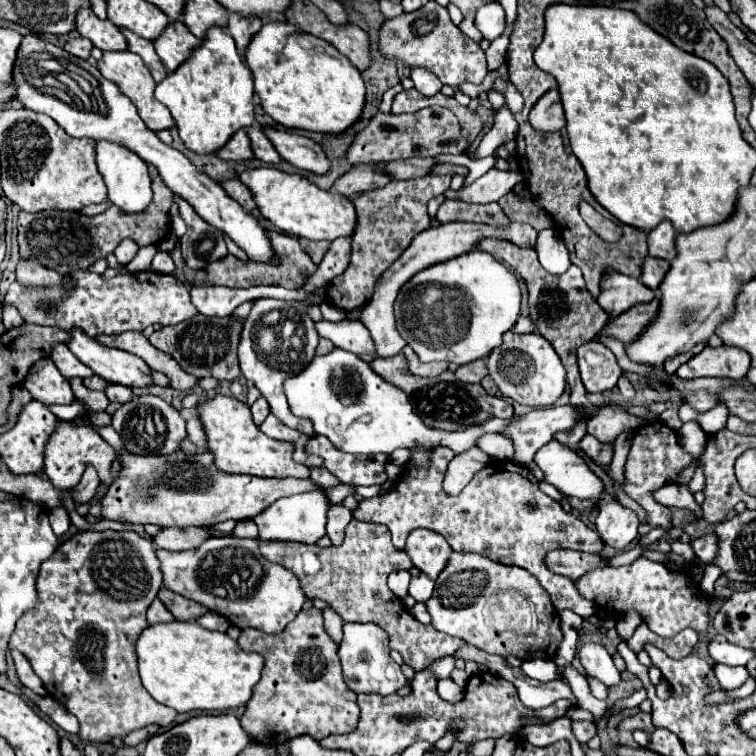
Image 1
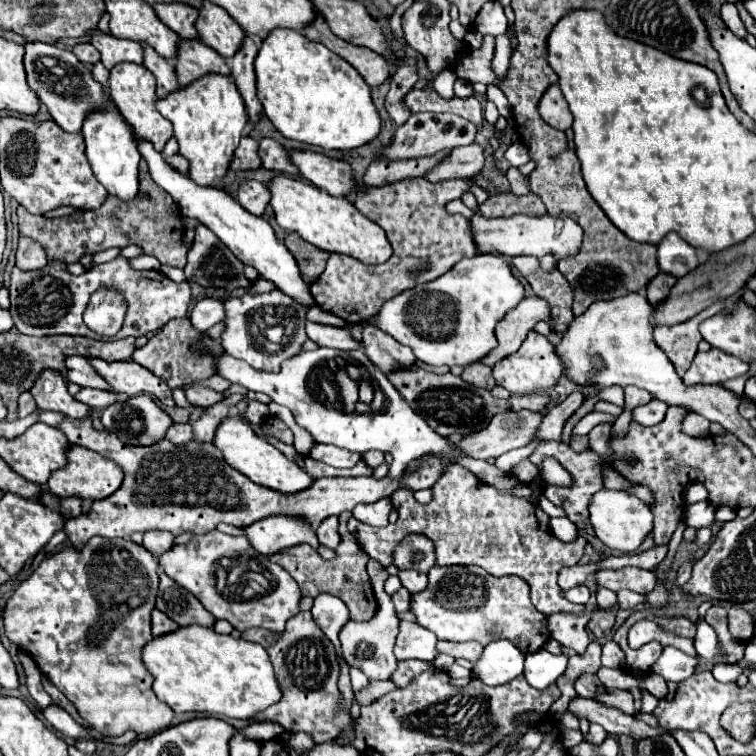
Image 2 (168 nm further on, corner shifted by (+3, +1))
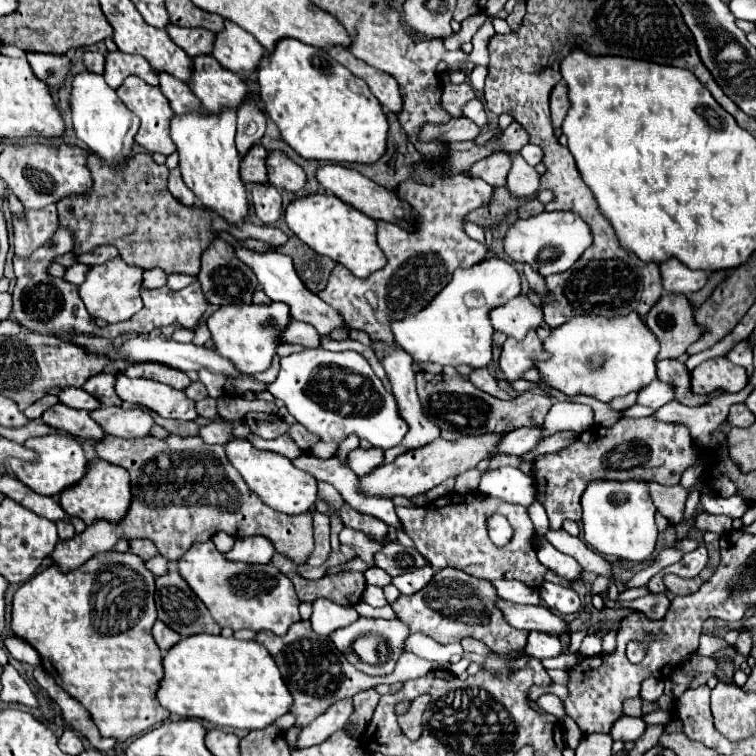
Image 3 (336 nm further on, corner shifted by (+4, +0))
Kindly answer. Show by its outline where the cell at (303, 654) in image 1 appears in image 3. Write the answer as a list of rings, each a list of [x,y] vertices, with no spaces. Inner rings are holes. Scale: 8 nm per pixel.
[[[301,620],[297,624],[293,624],[289,628],[289,632],[285,636],[275,636],[273,632],[257,632],[257,642],[263,644],[273,660],[277,662],[283,680],[293,696],[293,706],[291,706],[291,714],[295,714],[297,722],[295,726],[307,726],[311,720],[315,720],[317,716],[321,716],[329,706],[333,706],[339,700],[345,698],[353,698],[357,692],[375,688],[377,684],[395,684],[395,682],[407,682],[411,678],[419,678],[427,672],[431,672],[433,668],[437,668],[435,664],[427,662],[425,658],[419,658],[411,652],[403,652],[401,660],[397,662],[395,670],[387,676],[367,676],[363,672],[359,672],[355,666],[351,666],[347,662],[347,658],[335,648],[335,644],[313,632],[311,622],[309,620]]]

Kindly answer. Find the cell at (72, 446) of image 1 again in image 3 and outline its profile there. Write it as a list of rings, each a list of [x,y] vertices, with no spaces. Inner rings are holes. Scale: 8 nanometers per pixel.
[[[97,460],[95,464],[91,464],[91,468],[87,470],[85,478],[79,484],[61,492],[59,502],[69,516],[81,518],[87,526],[97,522],[97,520],[107,520],[111,524],[117,524],[123,520],[123,516],[127,516],[127,508],[131,504],[129,472],[119,468],[119,466],[109,464],[105,460]]]

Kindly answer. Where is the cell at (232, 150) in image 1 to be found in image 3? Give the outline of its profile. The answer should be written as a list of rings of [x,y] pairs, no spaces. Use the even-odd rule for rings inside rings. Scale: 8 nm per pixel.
[[[255,144],[251,152],[241,160],[241,178],[245,184],[265,184],[267,182],[267,150]]]

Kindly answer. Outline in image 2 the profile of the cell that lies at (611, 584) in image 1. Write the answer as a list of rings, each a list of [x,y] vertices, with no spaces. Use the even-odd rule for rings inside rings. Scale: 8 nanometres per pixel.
[[[624,567],[618,571],[596,571],[596,585],[606,587],[614,593],[620,589],[630,589],[636,593],[650,593],[656,585],[656,577],[648,569],[640,567]]]

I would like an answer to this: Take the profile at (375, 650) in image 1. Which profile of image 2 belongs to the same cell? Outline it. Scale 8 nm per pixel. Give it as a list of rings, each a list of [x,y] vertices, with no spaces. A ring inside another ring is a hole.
[[[374,559],[368,561],[368,575],[370,575],[370,583],[372,583],[372,589],[374,589],[374,595],[378,599],[378,617],[374,617],[372,621],[358,622],[348,621],[342,631],[340,631],[340,643],[342,643],[342,655],[344,659],[348,661],[348,665],[360,669],[368,679],[378,679],[378,681],[384,681],[384,679],[390,679],[394,669],[397,668],[398,661],[394,655],[394,645],[399,632],[400,619],[394,609],[394,603],[392,603],[392,597],[384,591],[384,581],[388,577],[388,571],[384,565],[376,563]]]

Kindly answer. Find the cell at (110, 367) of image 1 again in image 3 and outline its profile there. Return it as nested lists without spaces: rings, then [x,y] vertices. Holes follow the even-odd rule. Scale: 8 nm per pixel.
[[[117,376],[117,394],[123,402],[143,406],[157,412],[161,418],[173,420],[195,420],[199,414],[195,402],[185,396],[185,392],[175,390],[167,384],[157,384],[145,378]]]

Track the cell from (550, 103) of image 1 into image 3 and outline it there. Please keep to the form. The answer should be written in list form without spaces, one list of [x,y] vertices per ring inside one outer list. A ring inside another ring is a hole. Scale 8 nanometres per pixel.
[[[561,80],[553,92],[551,92],[551,120],[553,120],[553,128],[561,128],[563,118],[567,116],[571,102],[567,96],[567,84]]]

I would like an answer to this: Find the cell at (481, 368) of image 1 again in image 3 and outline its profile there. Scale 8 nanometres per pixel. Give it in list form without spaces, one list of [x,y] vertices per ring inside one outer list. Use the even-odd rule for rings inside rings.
[[[485,368],[473,370],[473,372],[469,374],[469,380],[471,380],[477,388],[481,388],[483,392],[487,392],[487,394],[491,394],[491,396],[495,396],[495,398],[503,398],[503,400],[511,400],[511,398],[513,398],[509,392],[505,392],[505,390],[499,388],[497,380],[495,380]]]

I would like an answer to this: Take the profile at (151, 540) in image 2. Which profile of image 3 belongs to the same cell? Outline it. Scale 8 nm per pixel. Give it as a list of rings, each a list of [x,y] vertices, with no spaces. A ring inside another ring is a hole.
[[[129,540],[129,550],[131,550],[131,554],[137,554],[143,560],[157,556],[157,548],[151,540]]]

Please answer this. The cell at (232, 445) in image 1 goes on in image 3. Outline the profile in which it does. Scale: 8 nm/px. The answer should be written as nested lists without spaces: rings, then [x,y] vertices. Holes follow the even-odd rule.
[[[233,438],[231,442],[227,442],[225,448],[231,464],[239,470],[239,474],[243,476],[251,492],[255,492],[259,500],[263,500],[263,504],[291,516],[303,514],[313,508],[317,500],[317,480],[311,474],[295,468],[289,458],[275,452],[257,450],[247,440],[239,440],[239,438]]]

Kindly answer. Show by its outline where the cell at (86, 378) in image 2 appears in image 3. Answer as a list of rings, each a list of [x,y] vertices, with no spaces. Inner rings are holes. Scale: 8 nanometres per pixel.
[[[97,374],[83,386],[91,396],[95,396],[103,406],[123,406],[115,392],[115,374]]]

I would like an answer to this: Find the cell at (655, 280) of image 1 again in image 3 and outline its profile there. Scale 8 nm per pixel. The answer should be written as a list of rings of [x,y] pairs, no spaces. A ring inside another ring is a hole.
[[[665,294],[651,308],[645,324],[661,344],[659,360],[679,358],[705,332],[695,322],[695,308],[681,294]]]

